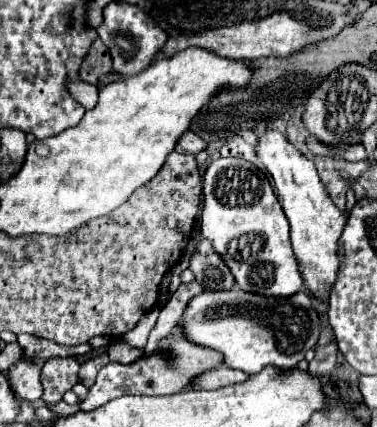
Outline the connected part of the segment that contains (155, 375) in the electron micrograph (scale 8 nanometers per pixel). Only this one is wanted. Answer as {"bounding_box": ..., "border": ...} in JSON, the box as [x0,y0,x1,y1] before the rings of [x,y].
{"bounding_box":[79,331,223,411],"border":[[[173,331],[169,337],[173,341],[171,351],[175,351],[177,359],[159,359],[159,355],[153,353],[151,357],[137,359],[131,365],[123,365],[123,363],[105,365],[99,371],[95,385],[89,389],[89,397],[81,401],[79,405],[81,411],[93,411],[121,395],[173,395],[187,389],[187,383],[191,383],[189,379],[193,375],[199,375],[199,371],[207,371],[211,367],[223,365],[223,359],[219,359],[217,351],[207,351],[203,347],[195,347],[193,343],[187,343],[187,339],[179,339],[179,331]]]}

